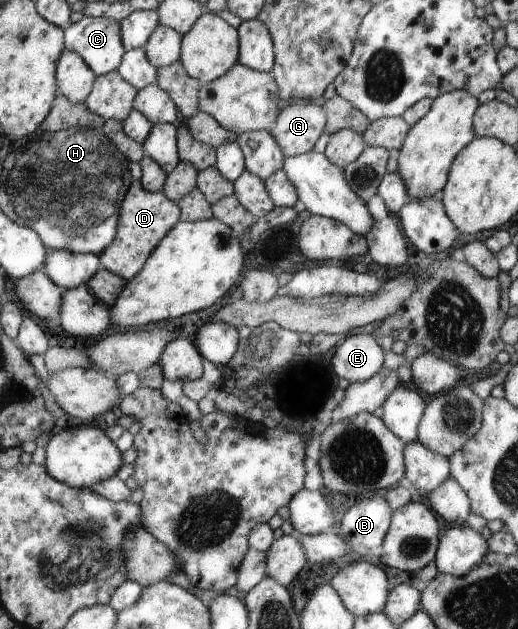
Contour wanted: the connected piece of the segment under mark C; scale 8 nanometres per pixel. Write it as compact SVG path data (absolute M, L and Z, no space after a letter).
M83 16L65 30L65 49L84 59L97 76L116 70L127 53L120 22Z

